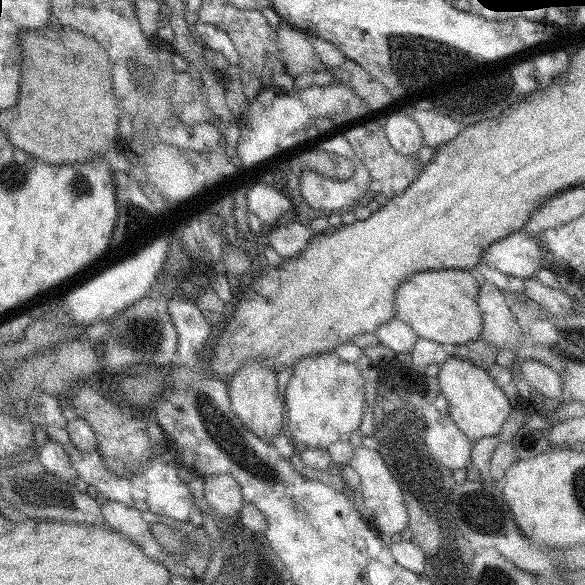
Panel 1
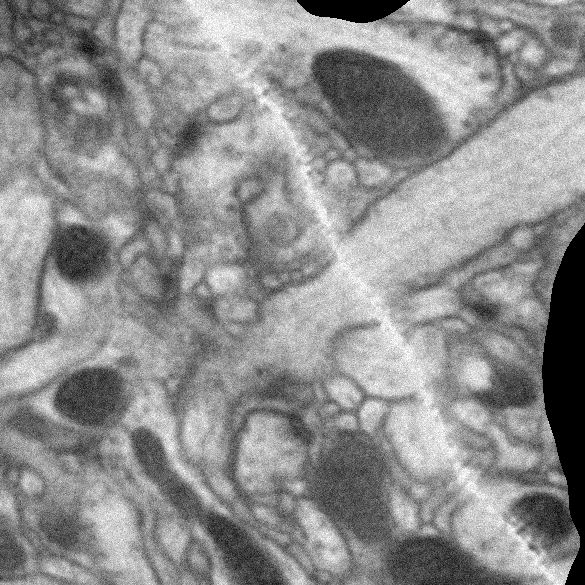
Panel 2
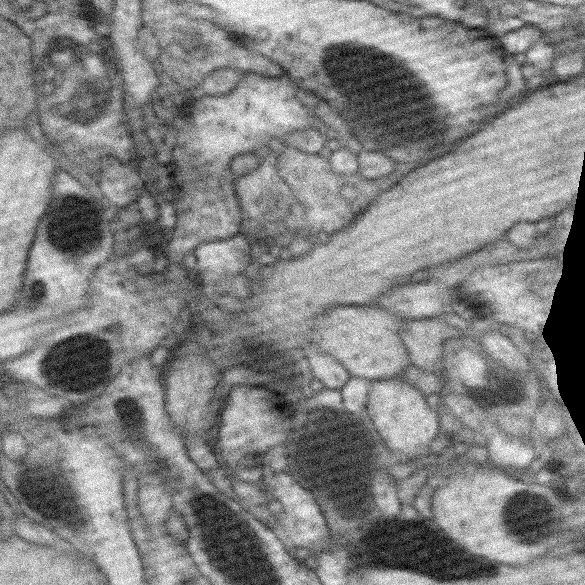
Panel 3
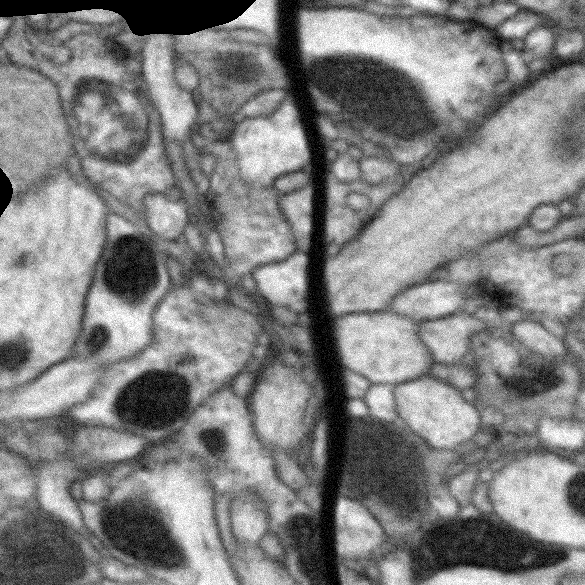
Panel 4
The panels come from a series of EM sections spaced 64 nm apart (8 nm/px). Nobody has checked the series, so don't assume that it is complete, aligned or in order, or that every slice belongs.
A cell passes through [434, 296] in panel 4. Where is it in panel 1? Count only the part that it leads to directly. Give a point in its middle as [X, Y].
[520, 256]

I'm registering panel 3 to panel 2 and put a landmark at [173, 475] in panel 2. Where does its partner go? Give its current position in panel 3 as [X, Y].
[155, 446]

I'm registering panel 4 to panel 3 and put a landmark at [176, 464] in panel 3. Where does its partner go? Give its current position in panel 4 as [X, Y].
[267, 488]

